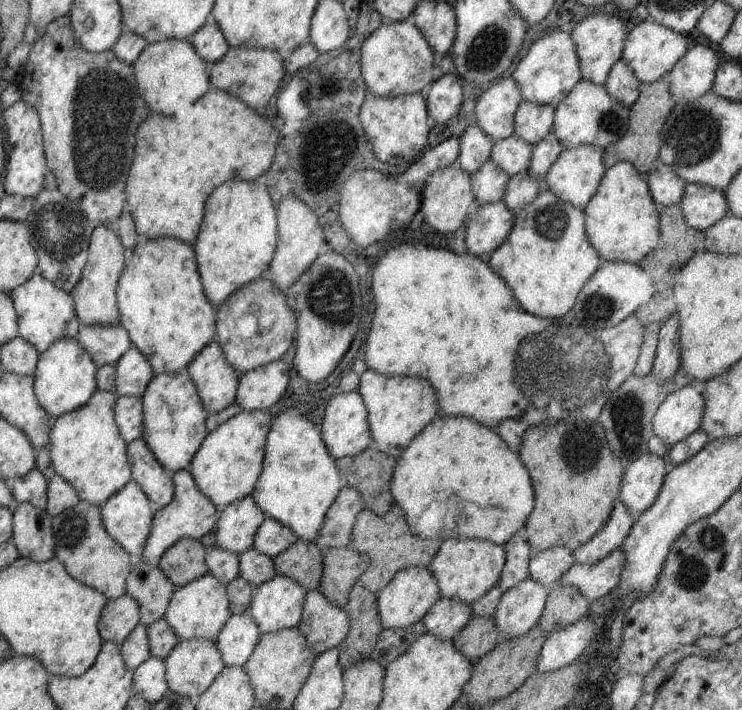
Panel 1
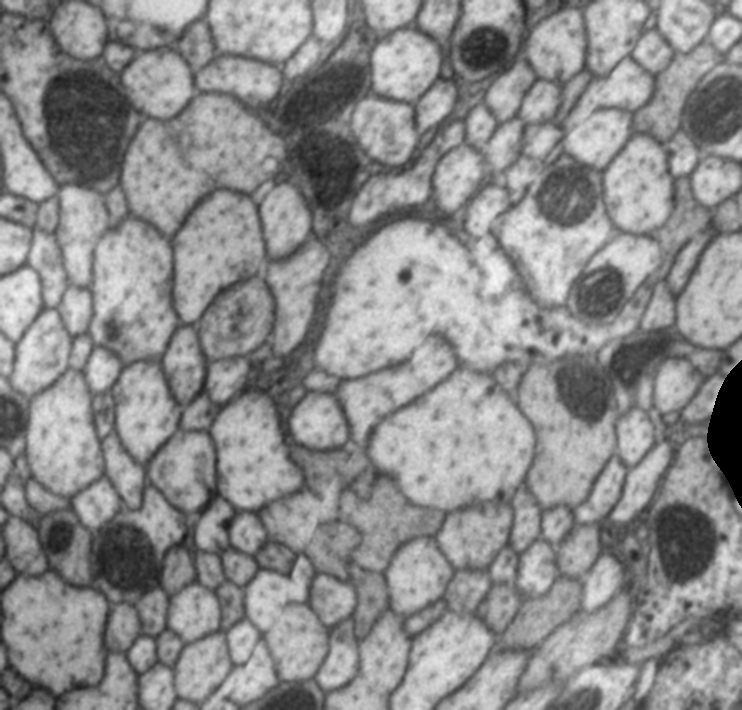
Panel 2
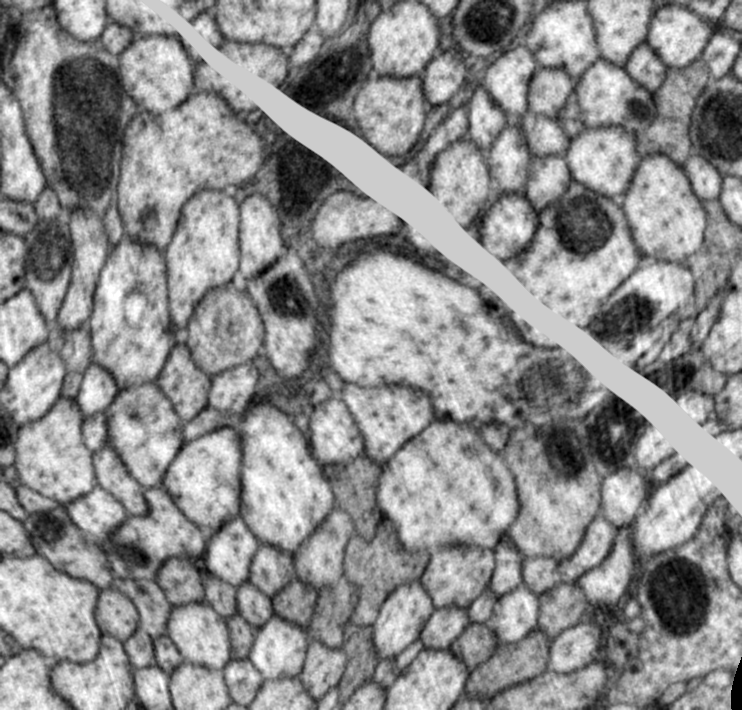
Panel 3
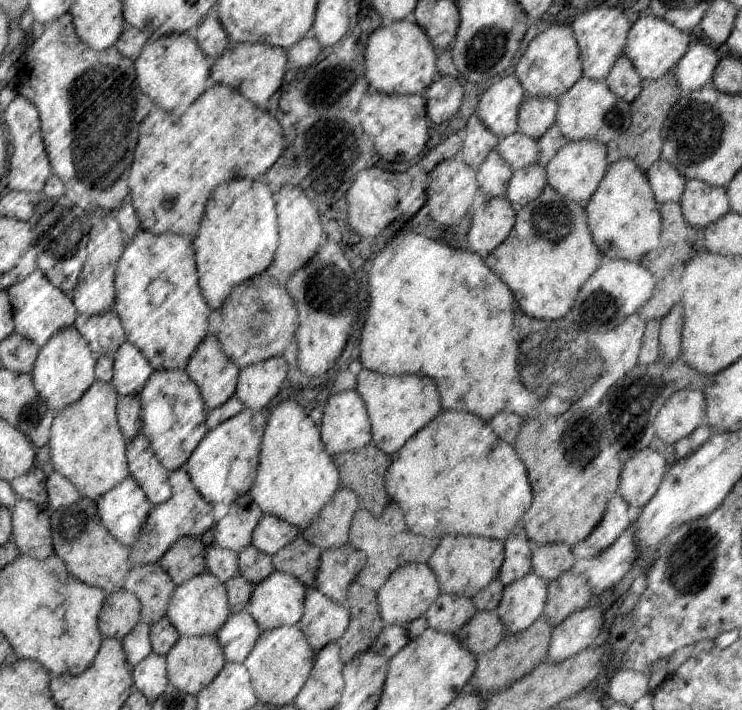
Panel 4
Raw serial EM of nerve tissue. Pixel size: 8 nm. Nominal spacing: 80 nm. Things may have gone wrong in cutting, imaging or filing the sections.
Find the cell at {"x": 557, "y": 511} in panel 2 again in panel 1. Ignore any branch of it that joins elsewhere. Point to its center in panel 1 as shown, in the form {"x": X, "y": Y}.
{"x": 547, "y": 566}

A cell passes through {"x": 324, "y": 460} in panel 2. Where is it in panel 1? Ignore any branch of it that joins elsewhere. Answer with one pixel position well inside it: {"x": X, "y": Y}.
{"x": 370, "y": 473}

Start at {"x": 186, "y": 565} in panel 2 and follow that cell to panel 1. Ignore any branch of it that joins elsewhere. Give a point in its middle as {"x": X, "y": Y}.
{"x": 184, "y": 562}

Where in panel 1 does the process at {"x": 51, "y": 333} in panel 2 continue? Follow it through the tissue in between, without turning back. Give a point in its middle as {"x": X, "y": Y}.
{"x": 64, "y": 376}

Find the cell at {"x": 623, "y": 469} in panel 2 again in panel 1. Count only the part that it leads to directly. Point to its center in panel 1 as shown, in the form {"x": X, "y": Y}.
{"x": 618, "y": 526}

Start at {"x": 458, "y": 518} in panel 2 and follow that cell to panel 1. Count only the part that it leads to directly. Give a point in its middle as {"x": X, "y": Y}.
{"x": 465, "y": 569}

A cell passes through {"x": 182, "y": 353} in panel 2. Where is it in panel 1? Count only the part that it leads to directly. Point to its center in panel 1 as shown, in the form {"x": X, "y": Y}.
{"x": 216, "y": 381}

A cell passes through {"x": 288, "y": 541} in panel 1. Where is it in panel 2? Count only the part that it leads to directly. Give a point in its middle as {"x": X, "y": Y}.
{"x": 247, "y": 533}

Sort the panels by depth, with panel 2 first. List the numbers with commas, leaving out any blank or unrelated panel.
2, 3, 4, 1

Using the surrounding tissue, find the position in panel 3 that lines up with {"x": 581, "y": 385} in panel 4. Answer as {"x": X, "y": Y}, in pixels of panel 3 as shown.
{"x": 571, "y": 407}

